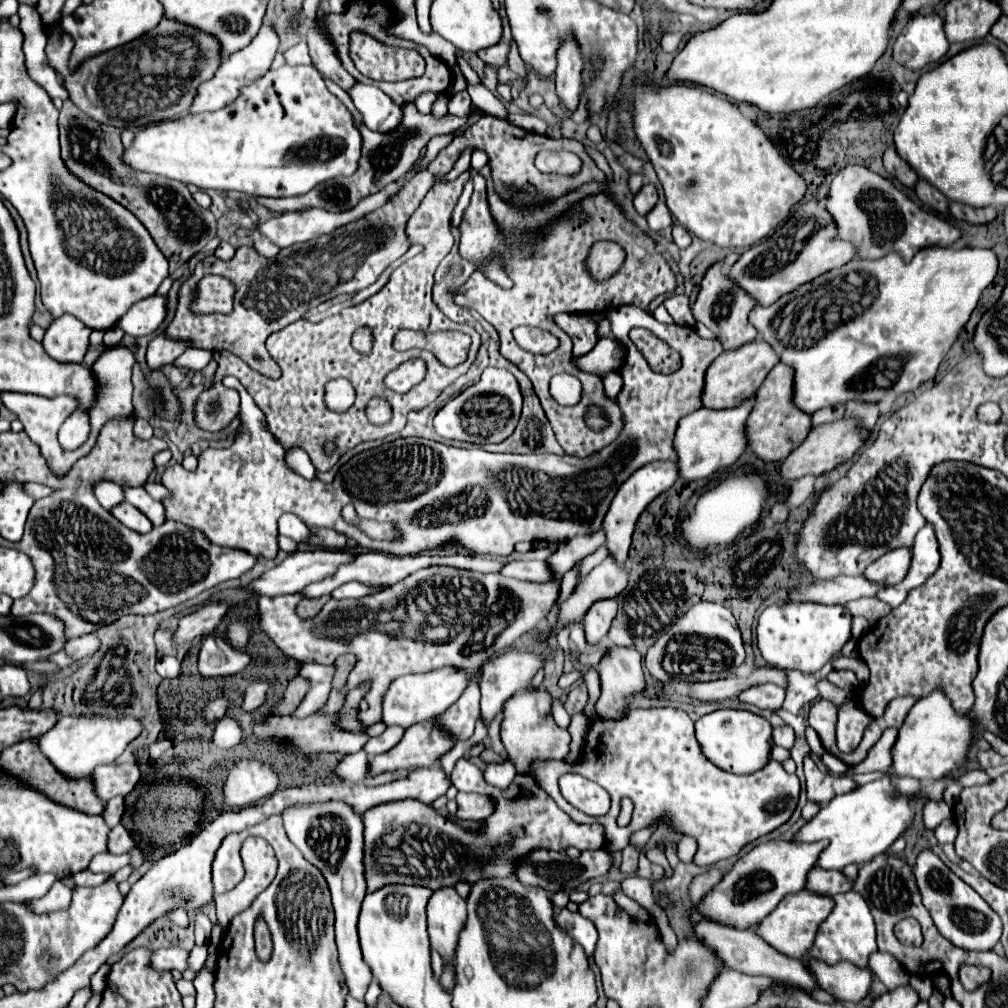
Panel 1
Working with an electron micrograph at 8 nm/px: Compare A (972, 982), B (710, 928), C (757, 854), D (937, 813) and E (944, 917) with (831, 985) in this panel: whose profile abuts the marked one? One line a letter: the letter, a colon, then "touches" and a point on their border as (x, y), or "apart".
A: apart
B: touches (810, 974)
C: apart
D: apart
E: apart

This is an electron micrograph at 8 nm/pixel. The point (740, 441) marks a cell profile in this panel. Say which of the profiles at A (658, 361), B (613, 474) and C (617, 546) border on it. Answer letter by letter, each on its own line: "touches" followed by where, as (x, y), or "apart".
A: apart
B: touches (676, 431)
C: touches (678, 468)

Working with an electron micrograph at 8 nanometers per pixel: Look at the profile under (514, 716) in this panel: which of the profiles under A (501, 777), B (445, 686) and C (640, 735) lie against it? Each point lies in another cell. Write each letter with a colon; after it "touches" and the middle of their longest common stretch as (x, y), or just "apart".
A: touches (513, 764)
B: apart
C: touches (544, 759)

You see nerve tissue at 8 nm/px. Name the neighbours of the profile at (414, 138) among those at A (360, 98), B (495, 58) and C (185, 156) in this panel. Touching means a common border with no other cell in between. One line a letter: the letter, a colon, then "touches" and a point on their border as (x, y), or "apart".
A: touches (390, 129)
B: apart
C: touches (328, 179)

